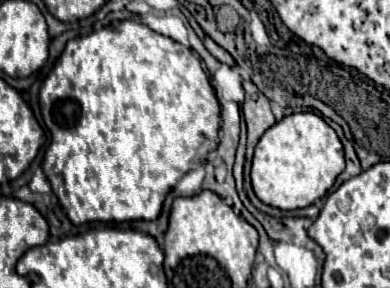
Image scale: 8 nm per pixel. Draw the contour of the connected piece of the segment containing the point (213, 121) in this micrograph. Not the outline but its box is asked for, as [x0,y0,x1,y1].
[40,20,220,226]

